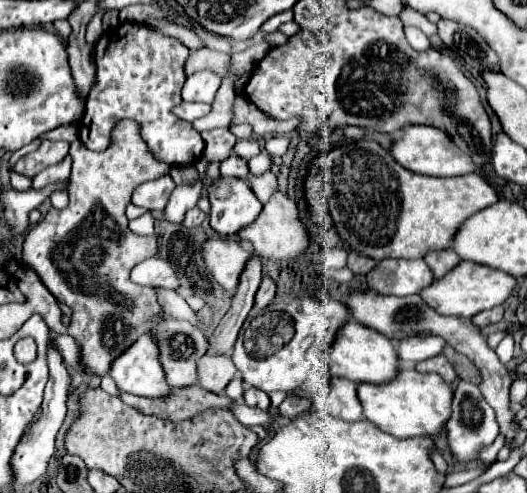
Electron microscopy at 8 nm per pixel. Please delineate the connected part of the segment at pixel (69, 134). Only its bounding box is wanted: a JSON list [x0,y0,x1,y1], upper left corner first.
[42,124,78,142]

